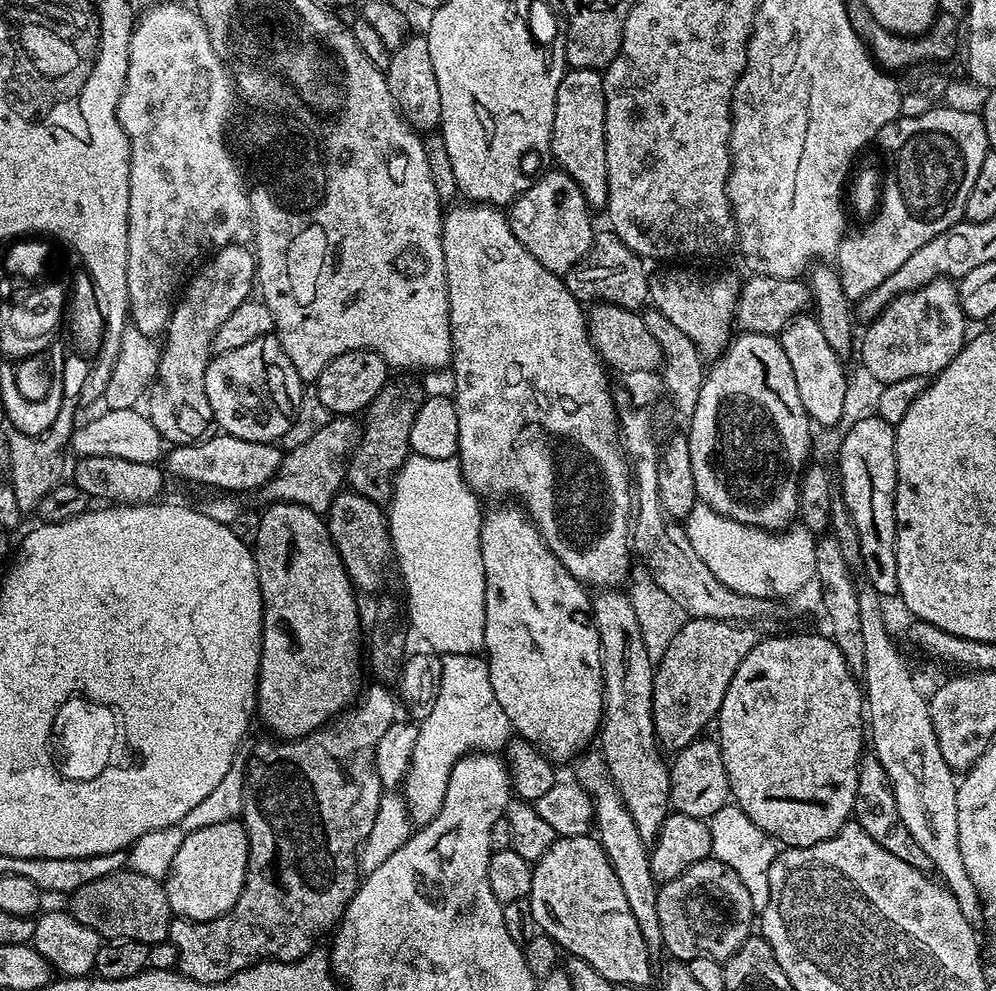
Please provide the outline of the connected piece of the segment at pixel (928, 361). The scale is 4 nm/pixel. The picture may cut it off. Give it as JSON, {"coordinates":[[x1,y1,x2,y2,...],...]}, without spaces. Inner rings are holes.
{"coordinates":[[941,278,939,280,935,280,934,282,930,282,926,286,922,286,918,290,907,292,906,294,902,294,898,298,894,298,890,301,889,304,882,310,882,314,878,314,878,318,871,321,871,323,865,327,868,329,865,330,864,337,862,337,861,340,859,337,858,360,860,356,861,362,864,363,865,370,877,380,877,385,880,386,889,384,890,382,902,382,902,378,918,378,919,376,934,378,949,362,953,360,953,358,955,358,955,356,957,356,957,354,960,353,962,349,964,349,966,337,969,335,968,327,970,327,970,321,968,317,964,315,964,311,960,305,960,298,958,296,956,284,947,278]]}

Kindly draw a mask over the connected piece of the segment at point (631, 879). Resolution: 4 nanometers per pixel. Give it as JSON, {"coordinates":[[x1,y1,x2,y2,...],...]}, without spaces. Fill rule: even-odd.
{"coordinates":[[592,750,581,755,575,761,574,779,581,784,595,801,594,832,608,861,614,866,614,874,618,874,618,882,622,882,622,894,626,894,626,902,630,902,630,910,634,910,634,918,638,918,638,930,642,930,642,938,646,942,649,953,664,952,662,926,658,926,658,906,656,893,658,885,650,870,650,848,638,834,638,826,634,826,634,818,630,818,630,810,622,802,616,784,608,776,608,768,604,765,603,755]]}

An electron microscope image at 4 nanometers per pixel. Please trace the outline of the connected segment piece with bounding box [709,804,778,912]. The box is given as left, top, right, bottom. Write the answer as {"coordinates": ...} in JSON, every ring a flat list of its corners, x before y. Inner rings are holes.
{"coordinates":[[735,804,718,810,718,814,710,818,709,828,713,857,726,862,739,874,750,893,753,911,763,911,769,902,769,872,778,855,777,843]]}

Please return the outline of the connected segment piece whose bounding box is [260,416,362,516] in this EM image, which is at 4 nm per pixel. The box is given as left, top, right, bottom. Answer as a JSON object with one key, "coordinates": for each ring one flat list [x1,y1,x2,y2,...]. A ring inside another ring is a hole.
{"coordinates":[[333,417,307,442,287,451,274,478,261,489,269,503,302,505,316,515,325,515,333,499,343,487,348,474,348,463,362,435,361,425,353,417]]}

